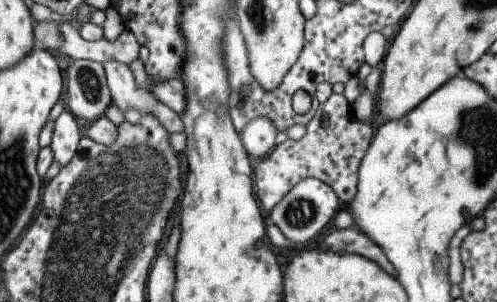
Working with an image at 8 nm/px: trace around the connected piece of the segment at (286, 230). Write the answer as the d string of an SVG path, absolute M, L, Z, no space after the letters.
M305 178L299 184L295 184L267 216L271 218L275 228L283 234L285 240L289 240L293 246L295 244L299 246L299 244L305 244L311 238L315 238L327 226L327 222L335 216L335 212L339 208L341 208L341 202L333 194L333 190L327 188L327 184L323 184L315 178Z

